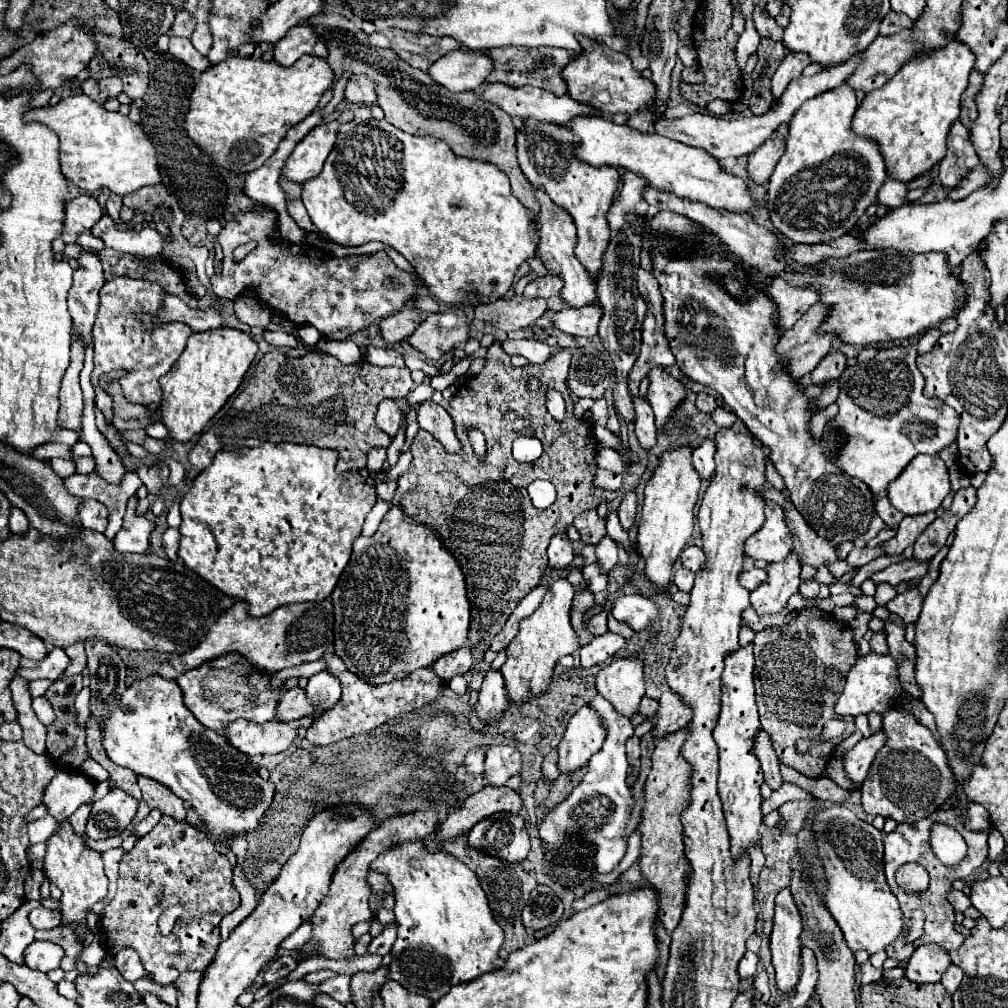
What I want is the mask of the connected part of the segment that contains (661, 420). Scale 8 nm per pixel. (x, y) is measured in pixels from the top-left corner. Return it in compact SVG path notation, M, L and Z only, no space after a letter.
M663 367L651 369L649 377L651 385L647 391L647 401L655 413L655 425L663 429L667 423L673 421L673 411L683 403L687 393L683 383L665 373Z

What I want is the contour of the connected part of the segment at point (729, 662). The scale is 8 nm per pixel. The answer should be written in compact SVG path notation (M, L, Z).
M743 647L737 649L735 653L727 655L725 659L725 669L721 673L721 711L719 711L719 719L713 731L713 739L719 747L719 779L717 779L717 787L719 787L719 797L723 803L723 813L725 813L725 821L727 821L727 831L731 837L731 853L733 857L739 857L743 849L747 849L747 845L755 843L761 845L761 833L759 829L763 827L763 815L761 815L761 795L759 795L759 787L763 783L763 773L759 767L759 759L755 757L755 737L761 731L761 723L759 723L759 715L757 715L757 703L755 703L755 689L753 689L753 647Z

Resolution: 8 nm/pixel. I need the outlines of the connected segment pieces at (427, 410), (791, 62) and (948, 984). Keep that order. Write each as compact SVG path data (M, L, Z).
M431 399L423 401L417 409L417 423L419 423L421 429L433 433L443 443L447 453L459 453L461 441L455 437L453 421L441 405L437 405Z
M787 53L785 55L783 63L777 67L777 71L771 79L773 101L779 101L779 97L783 95L783 89L787 89L787 85L795 77L799 77L807 65L809 65L809 57L805 57L805 53Z
M951 965L951 967L949 967L949 971L941 977L941 983L943 983L943 987L945 987L949 993L953 993L953 989L957 989L957 987L959 987L961 979L963 979L963 971L961 971L959 967Z

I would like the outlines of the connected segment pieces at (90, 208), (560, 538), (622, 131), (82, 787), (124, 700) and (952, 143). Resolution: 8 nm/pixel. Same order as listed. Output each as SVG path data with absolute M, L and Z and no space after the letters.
M81 195L65 205L65 219L63 219L63 233L61 239L65 243L75 243L79 233L85 233L101 219L101 207L95 197Z
M559 533L551 539L547 553L549 553L549 569L553 569L553 571L569 569L573 565L575 551L573 551L573 545L565 533Z
M575 117L571 121L571 131L583 141L581 147L577 147L577 157L589 165L623 167L645 177L649 185L661 191L671 191L677 197L701 201L713 209L749 213L755 207L743 179L725 173L717 159L705 151L681 145L679 141L661 137L657 133L639 133L627 125L615 125L605 117Z
M59 771L43 791L43 805L47 813L59 823L71 817L95 793L95 783L83 775Z
M149 675L145 679L135 681L121 695L119 705L103 717L103 749L115 765L127 767L135 775L155 779L169 787L179 799L183 799L199 813L211 833L221 835L225 839L229 839L229 835L255 829L273 801L273 783L261 779L257 769L247 763L247 757L233 749L221 733L203 727L185 707L179 685L159 675Z
M957 121L957 125L949 129L947 153L939 163L939 181L947 189L953 189L975 165L979 165L979 159L969 141L969 129Z

